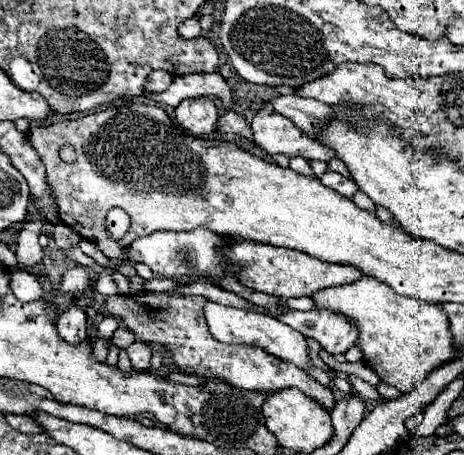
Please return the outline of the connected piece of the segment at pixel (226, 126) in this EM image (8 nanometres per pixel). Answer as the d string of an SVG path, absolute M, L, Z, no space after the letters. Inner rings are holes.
M225 112L221 118L219 118L219 124L217 124L217 130L221 132L233 132L241 138L251 138L251 128L249 128L249 122L245 120L245 116L237 114L237 112Z

